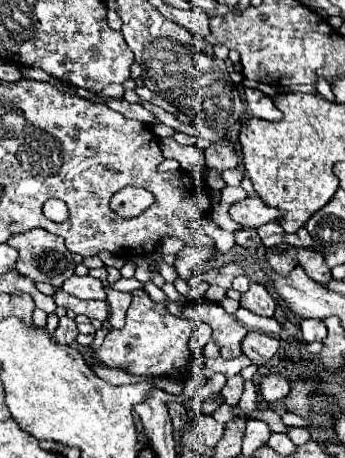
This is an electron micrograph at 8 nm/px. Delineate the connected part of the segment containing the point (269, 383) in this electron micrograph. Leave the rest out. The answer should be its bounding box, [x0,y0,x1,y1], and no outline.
[260,374,290,404]

